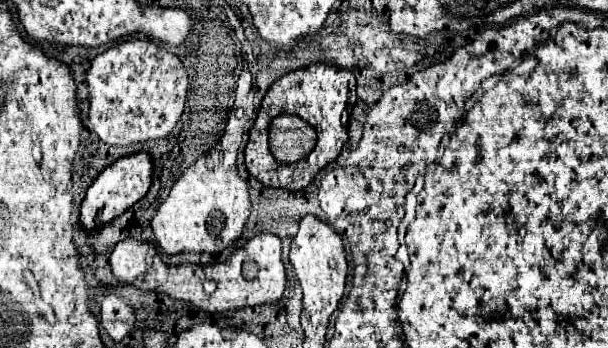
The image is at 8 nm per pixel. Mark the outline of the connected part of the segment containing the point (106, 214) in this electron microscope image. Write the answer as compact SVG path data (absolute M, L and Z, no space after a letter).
M135 152L135 154L119 158L115 164L105 168L99 174L99 178L89 186L85 200L81 204L83 226L87 230L95 230L95 228L111 222L125 210L129 210L135 202L139 202L147 194L147 190L151 188L151 182L153 182L151 178L153 178L153 160L151 160L149 152Z

